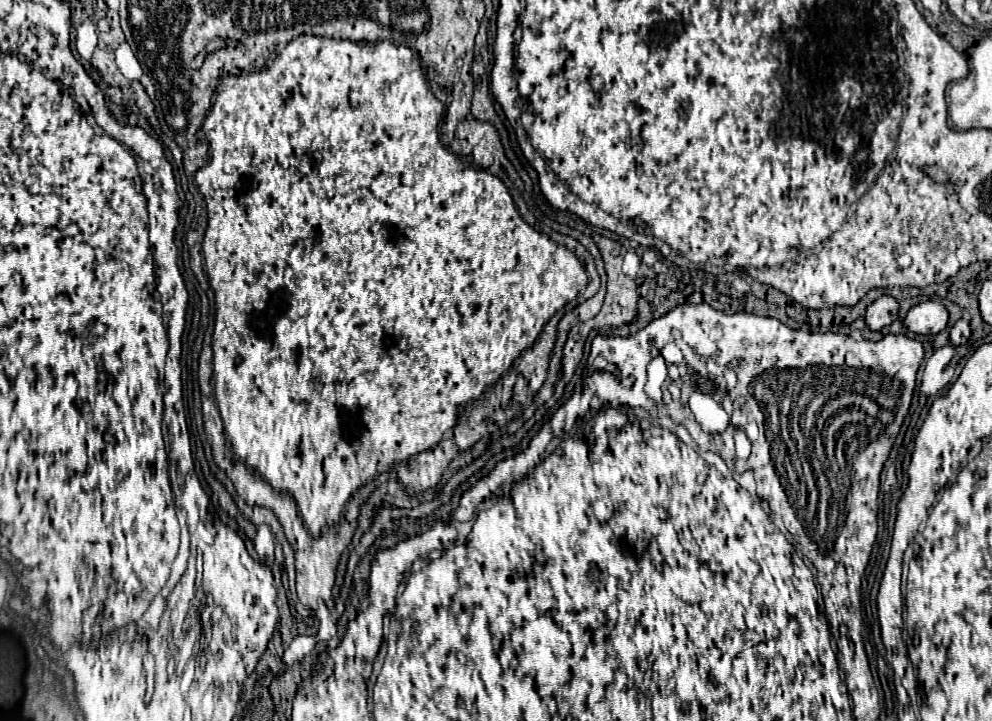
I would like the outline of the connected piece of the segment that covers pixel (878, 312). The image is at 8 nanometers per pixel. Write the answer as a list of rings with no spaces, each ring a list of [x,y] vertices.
[[[881,296],[867,306],[865,322],[869,330],[881,330],[899,318],[899,302],[893,296]]]

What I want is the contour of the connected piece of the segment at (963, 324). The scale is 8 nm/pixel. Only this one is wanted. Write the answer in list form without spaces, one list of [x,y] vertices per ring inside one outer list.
[[[961,318],[955,322],[955,326],[951,328],[951,342],[955,346],[959,344],[967,344],[967,340],[971,338],[971,326],[969,326],[969,320],[967,318]]]

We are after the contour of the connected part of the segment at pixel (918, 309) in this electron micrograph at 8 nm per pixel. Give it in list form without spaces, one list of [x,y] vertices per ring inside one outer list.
[[[927,300],[913,306],[907,312],[903,324],[907,326],[907,330],[915,334],[939,334],[941,330],[947,328],[947,320],[949,320],[949,312],[945,310],[945,306]]]

